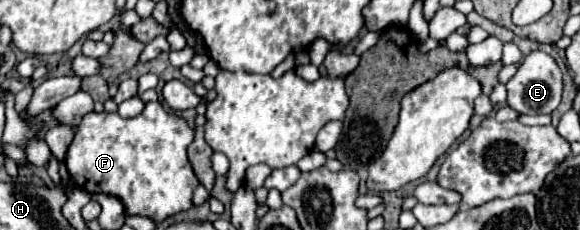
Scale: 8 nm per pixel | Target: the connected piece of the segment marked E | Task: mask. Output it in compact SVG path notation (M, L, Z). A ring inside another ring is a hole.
M531 51L529 55L523 57L523 61L517 67L517 73L507 81L505 87L507 87L507 105L517 113L527 113L527 115L551 113L561 103L563 75L551 55L543 51Z

